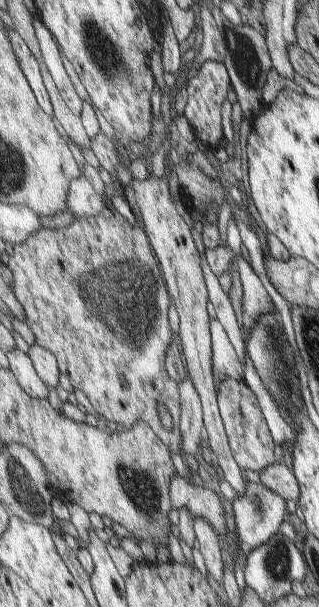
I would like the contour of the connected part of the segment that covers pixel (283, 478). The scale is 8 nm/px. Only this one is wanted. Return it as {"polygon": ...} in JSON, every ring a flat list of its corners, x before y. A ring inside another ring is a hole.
{"polygon":[[274,462,267,465,263,471,259,473,260,483,265,487,269,487,269,491,273,491,279,495,284,501,297,502,298,499,298,484,289,470,284,464]]}

